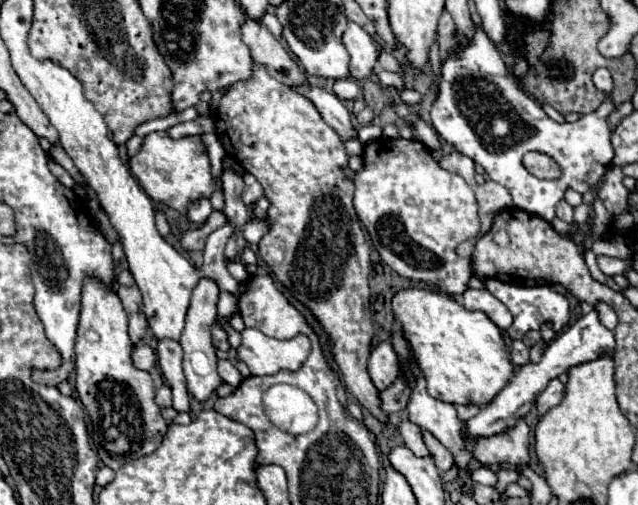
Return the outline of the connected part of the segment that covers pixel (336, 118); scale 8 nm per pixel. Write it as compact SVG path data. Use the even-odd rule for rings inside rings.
M309 83L295 85L295 91L313 101L313 105L319 109L321 117L325 119L325 123L329 123L343 137L343 141L347 141L347 137L357 137L357 129L351 125L349 111L335 93L329 93L321 87L315 87Z

